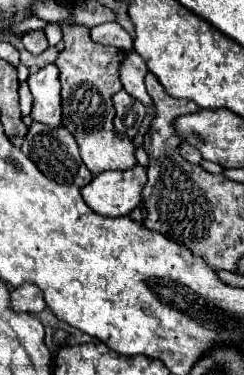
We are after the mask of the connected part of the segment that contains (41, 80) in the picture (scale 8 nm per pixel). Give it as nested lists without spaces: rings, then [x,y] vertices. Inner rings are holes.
[[[48,64],[36,74],[30,74],[26,82],[34,96],[34,108],[30,114],[32,120],[48,124],[48,126],[58,126],[62,118],[58,68],[54,64]]]

